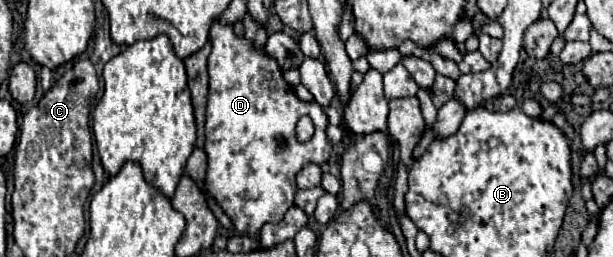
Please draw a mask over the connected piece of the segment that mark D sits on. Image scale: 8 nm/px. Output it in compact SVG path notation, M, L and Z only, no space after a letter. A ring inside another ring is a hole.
M213 20L211 32L211 54L207 62L209 72L209 96L207 96L207 120L205 120L205 154L207 154L207 176L205 194L213 198L223 212L233 220L239 234L257 236L261 226L267 222L283 220L285 212L293 206L297 192L297 174L305 164L327 164L331 160L331 142L327 138L329 120L315 102L303 102L295 90L283 80L283 70L273 56L263 48L255 46L245 36L237 36L231 24L221 24ZM301 116L311 116L315 124L315 134L309 142L297 140L297 122ZM277 138L285 138L285 146L277 146Z

